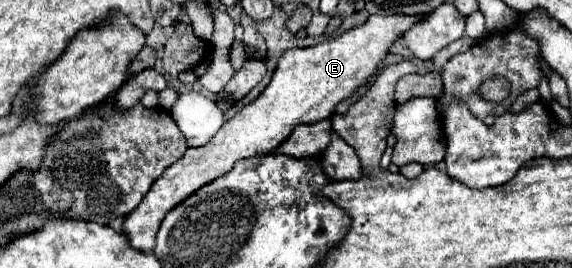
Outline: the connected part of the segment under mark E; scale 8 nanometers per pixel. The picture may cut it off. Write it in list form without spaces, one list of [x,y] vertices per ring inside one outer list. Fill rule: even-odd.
[[[368,16],[364,24],[344,32],[338,38],[284,52],[264,92],[230,118],[206,146],[188,148],[186,154],[166,168],[164,174],[152,184],[138,208],[124,218],[122,230],[130,244],[140,252],[152,252],[156,232],[166,212],[178,206],[180,200],[186,200],[186,196],[192,196],[198,188],[210,184],[210,180],[230,172],[238,160],[270,154],[292,134],[296,126],[316,124],[330,118],[342,100],[350,98],[376,74],[394,42],[400,40],[414,24],[422,22],[422,18],[426,16]]]

